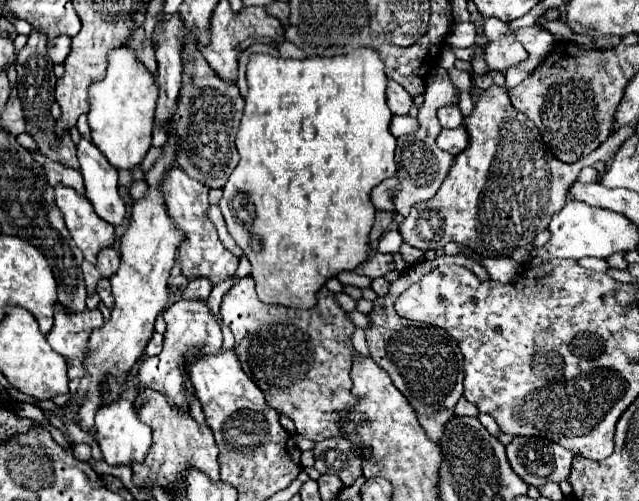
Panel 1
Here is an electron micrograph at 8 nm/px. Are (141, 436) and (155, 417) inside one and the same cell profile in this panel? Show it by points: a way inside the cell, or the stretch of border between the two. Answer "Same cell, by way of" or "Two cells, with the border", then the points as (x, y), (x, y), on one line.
Two cells, with the border (130, 465), (134, 461), (142, 462), (145, 459), (147, 450), (152, 442), (151, 427), (139, 416), (138, 409)

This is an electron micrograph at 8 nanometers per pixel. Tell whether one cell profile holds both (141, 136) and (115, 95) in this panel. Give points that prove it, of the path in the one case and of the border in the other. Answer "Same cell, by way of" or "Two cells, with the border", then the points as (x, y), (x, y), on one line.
Same cell, by way of (124, 113)

